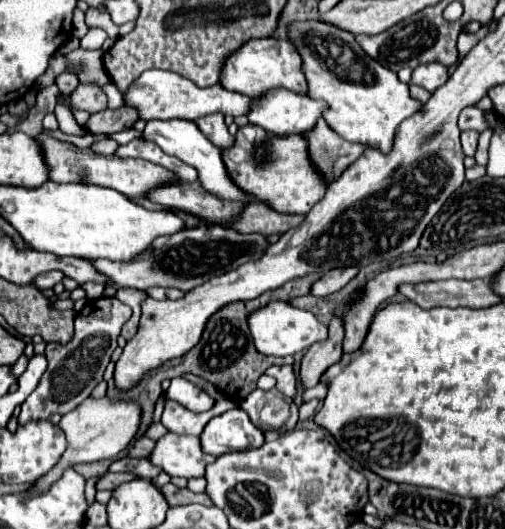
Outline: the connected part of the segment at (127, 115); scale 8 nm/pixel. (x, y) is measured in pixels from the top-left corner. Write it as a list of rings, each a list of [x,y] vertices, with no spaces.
[[[121,107],[121,109],[105,109],[99,111],[95,115],[91,115],[91,119],[83,125],[87,131],[91,133],[115,133],[115,131],[123,131],[133,127],[133,123],[139,119],[137,109],[133,107]]]

